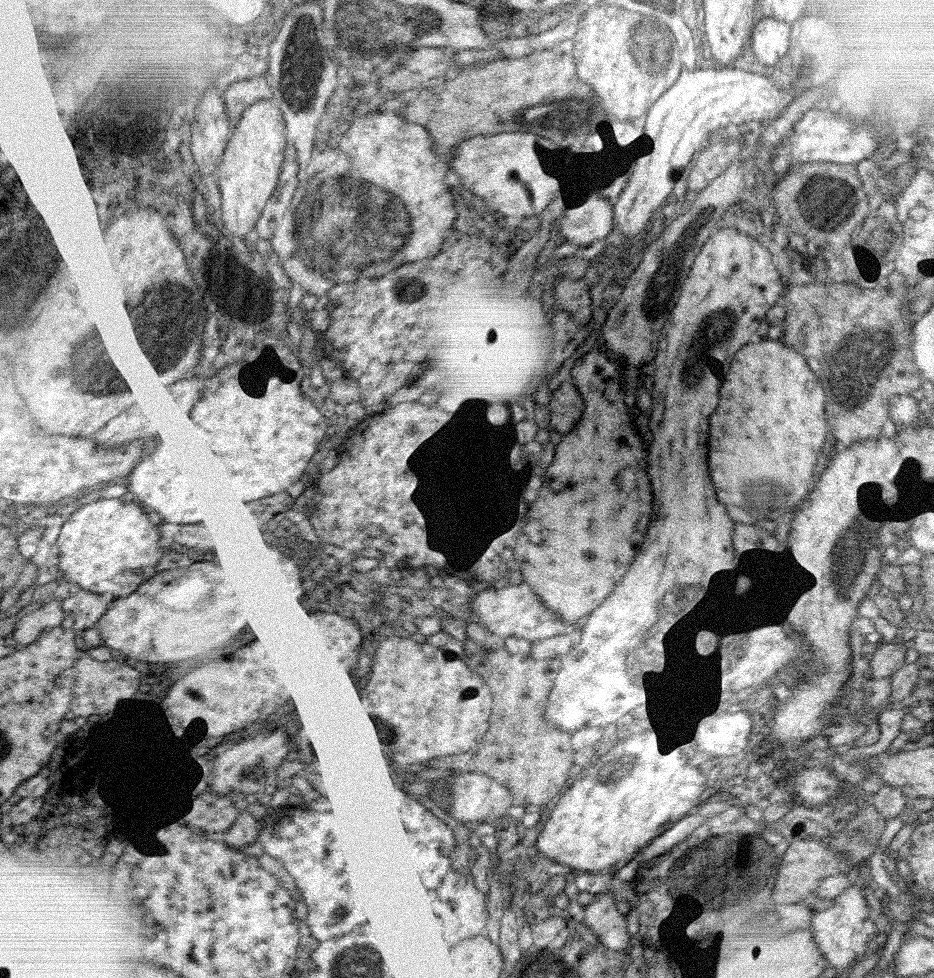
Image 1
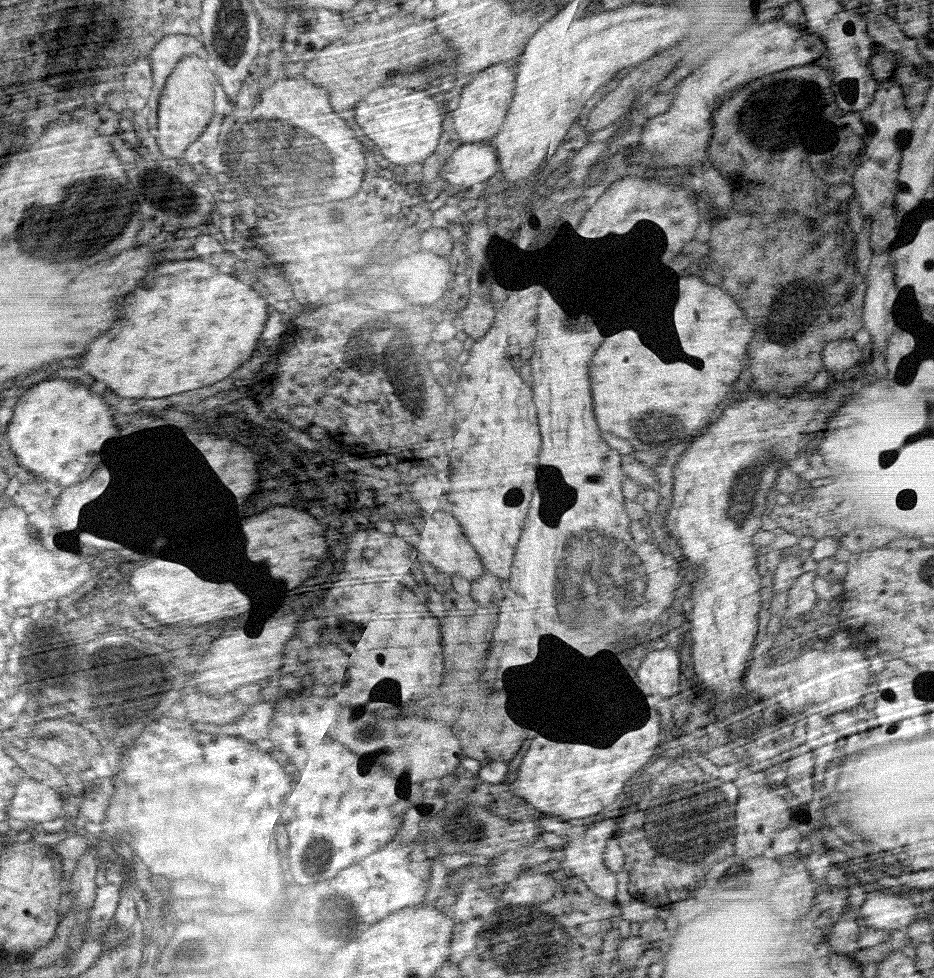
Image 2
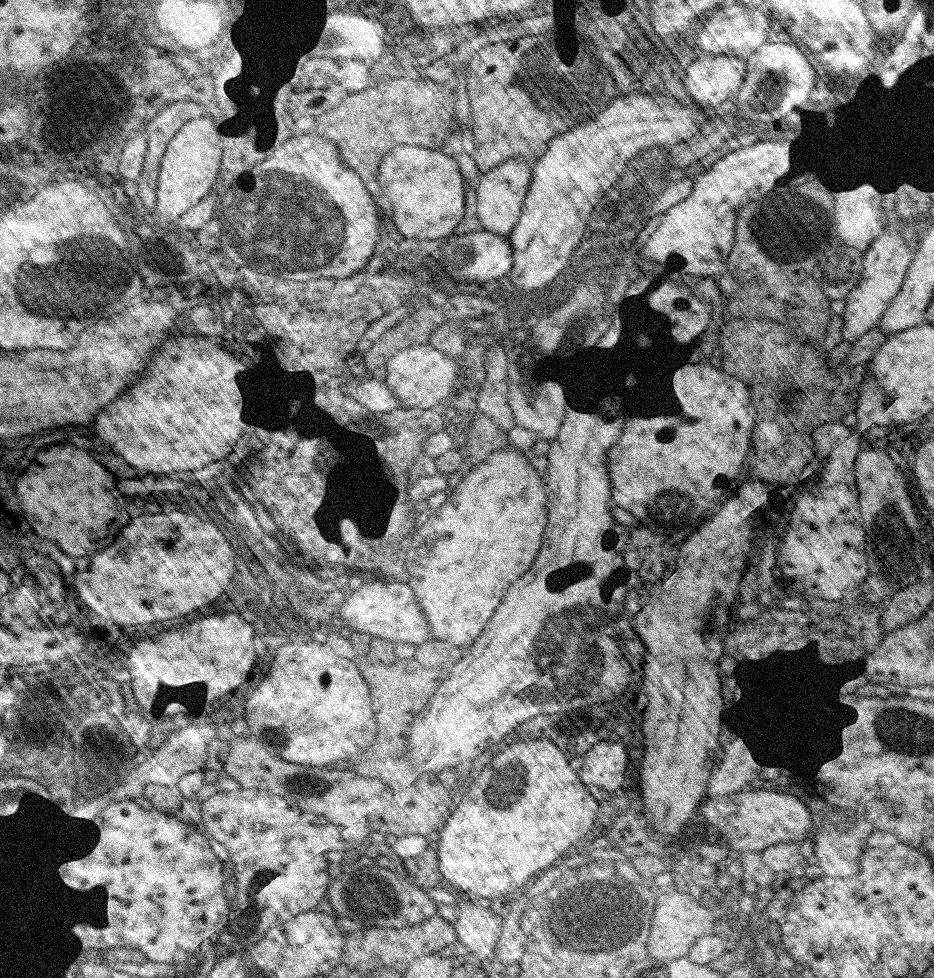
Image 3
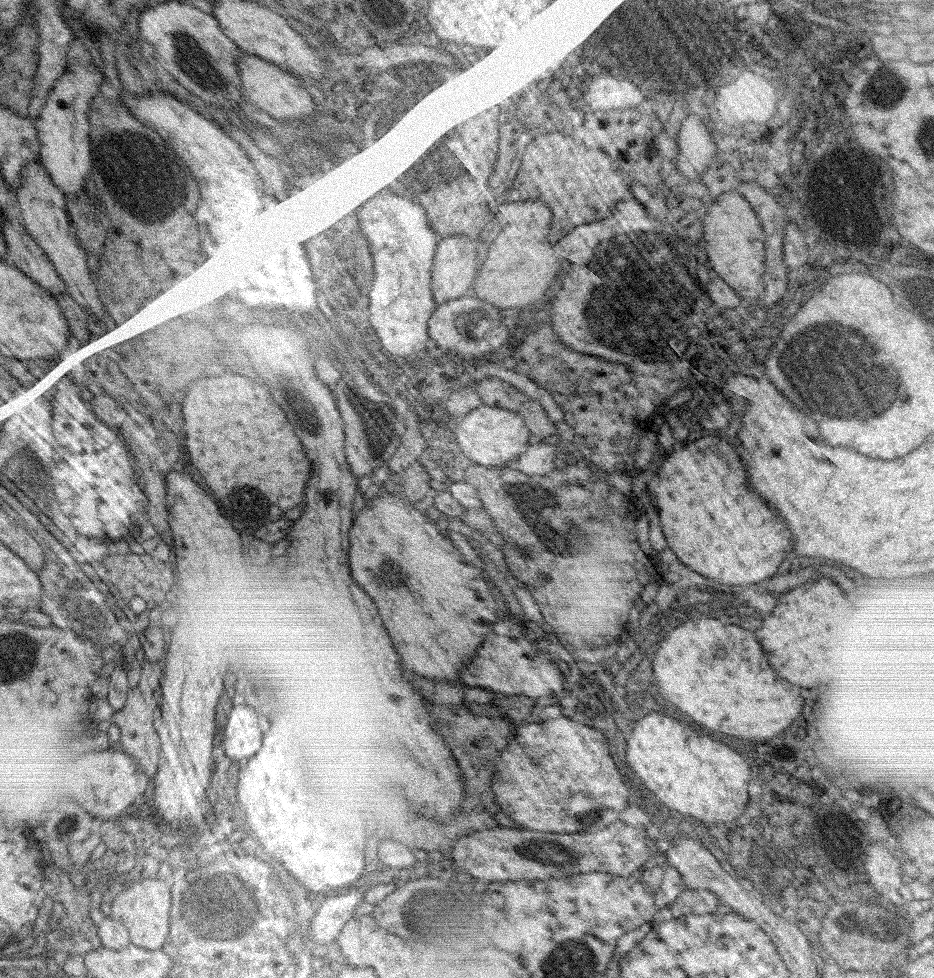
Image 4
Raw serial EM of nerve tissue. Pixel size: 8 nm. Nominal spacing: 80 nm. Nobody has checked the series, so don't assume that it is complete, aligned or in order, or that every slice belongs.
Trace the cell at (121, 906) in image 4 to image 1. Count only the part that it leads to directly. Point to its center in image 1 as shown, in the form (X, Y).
(805, 865)

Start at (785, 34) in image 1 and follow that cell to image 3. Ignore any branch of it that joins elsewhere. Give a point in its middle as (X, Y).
(711, 79)

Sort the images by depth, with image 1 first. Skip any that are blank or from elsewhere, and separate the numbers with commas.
1, 2, 3, 4

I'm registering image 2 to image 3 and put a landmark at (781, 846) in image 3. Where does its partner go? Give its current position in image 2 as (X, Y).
(836, 706)

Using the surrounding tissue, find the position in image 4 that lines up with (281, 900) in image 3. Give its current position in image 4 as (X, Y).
(527, 941)

